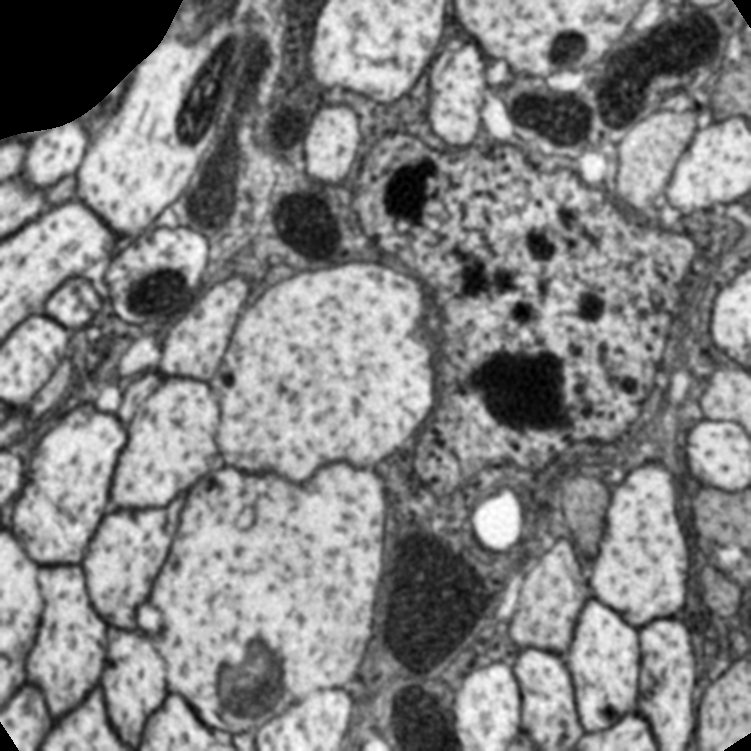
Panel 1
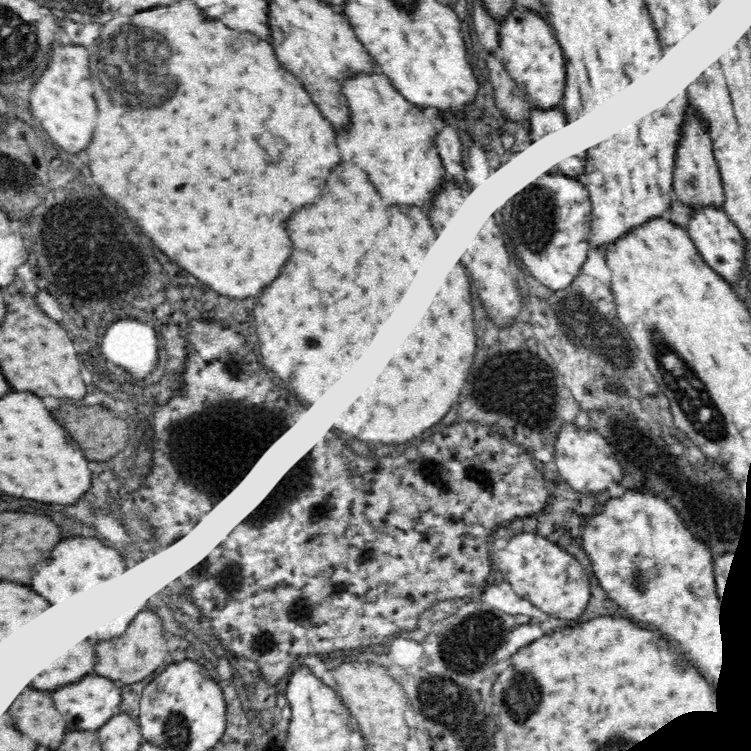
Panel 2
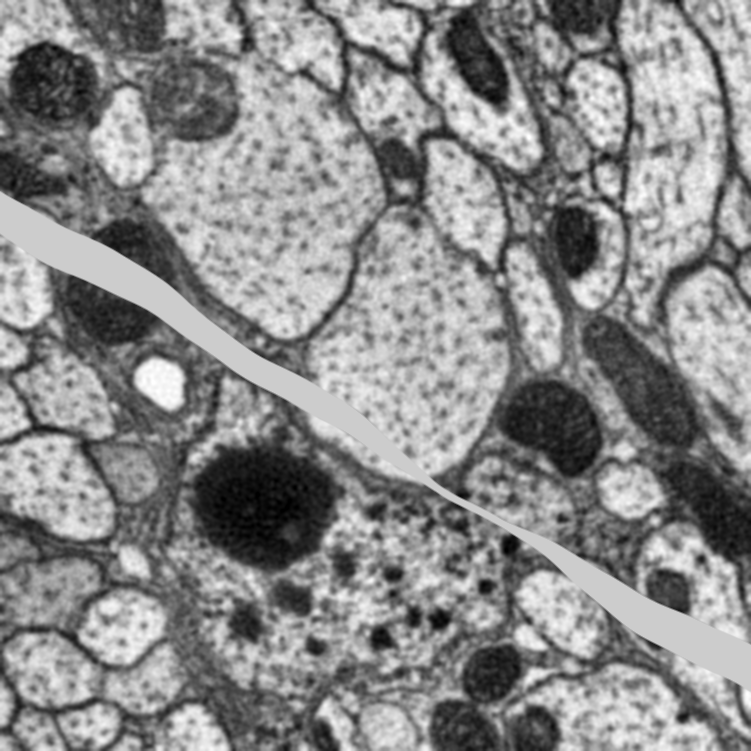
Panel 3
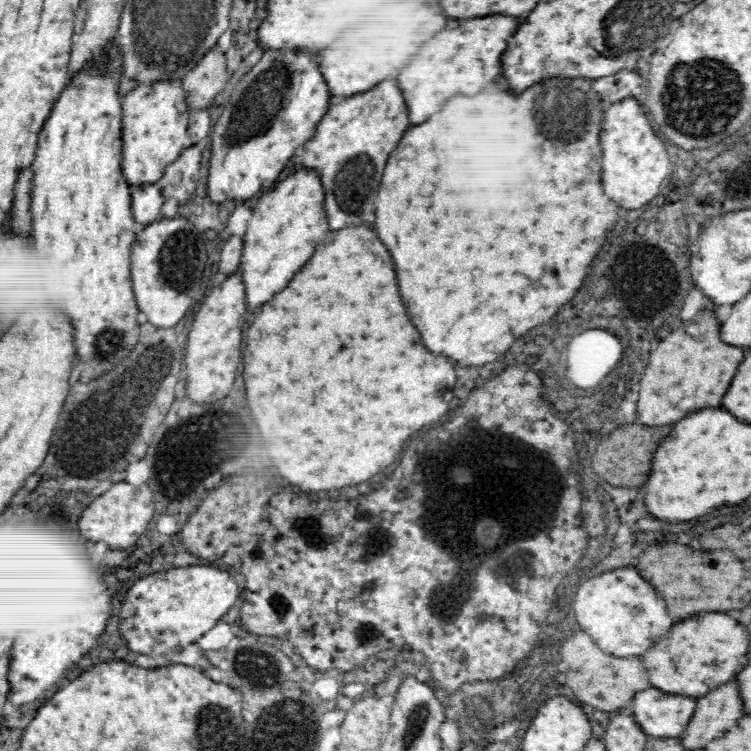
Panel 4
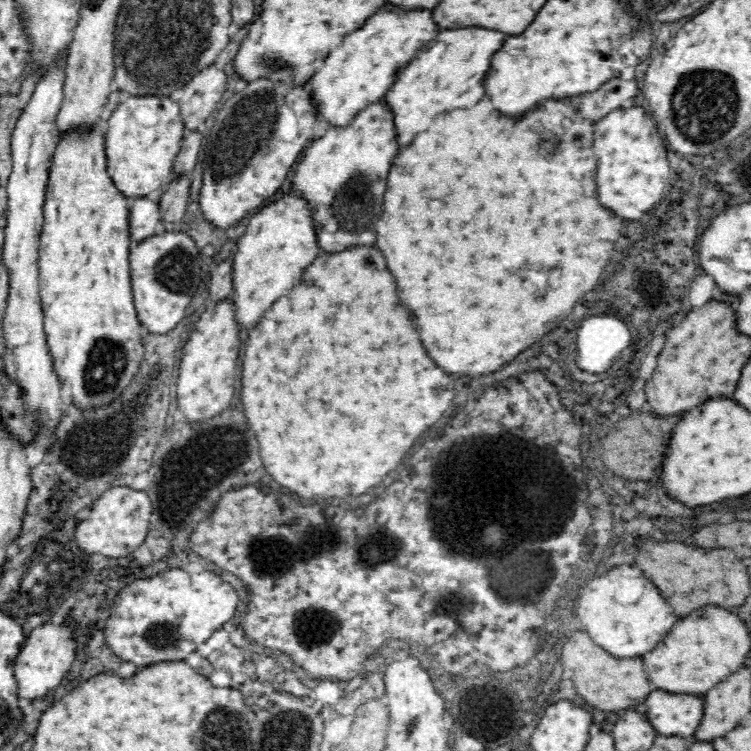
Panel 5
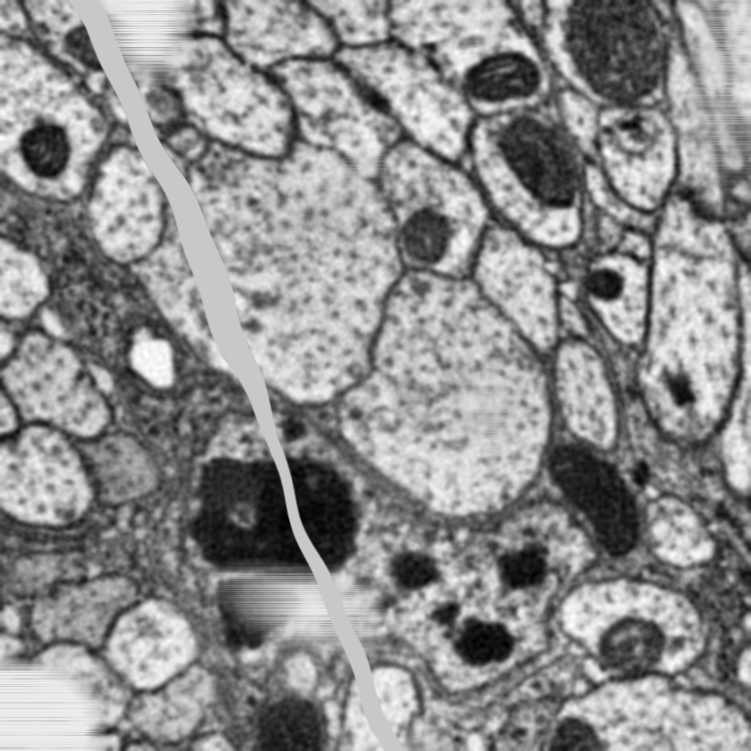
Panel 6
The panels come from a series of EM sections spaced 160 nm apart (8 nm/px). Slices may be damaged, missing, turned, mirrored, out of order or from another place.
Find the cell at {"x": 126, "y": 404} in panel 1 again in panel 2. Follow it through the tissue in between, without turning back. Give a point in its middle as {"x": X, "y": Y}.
{"x": 450, "y": 149}

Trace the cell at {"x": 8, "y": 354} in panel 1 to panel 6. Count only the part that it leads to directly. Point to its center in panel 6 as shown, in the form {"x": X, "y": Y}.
{"x": 643, "y": 180}

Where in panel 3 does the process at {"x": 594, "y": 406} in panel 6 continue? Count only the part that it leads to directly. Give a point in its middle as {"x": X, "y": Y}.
{"x": 541, "y": 323}

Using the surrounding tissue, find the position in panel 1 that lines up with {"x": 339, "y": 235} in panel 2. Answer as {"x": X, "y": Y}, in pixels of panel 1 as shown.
{"x": 286, "y": 420}

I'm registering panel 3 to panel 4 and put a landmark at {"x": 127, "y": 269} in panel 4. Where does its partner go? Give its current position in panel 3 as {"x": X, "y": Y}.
{"x": 630, "y": 258}

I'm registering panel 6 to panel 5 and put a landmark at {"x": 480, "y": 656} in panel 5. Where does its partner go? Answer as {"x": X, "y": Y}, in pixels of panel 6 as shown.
{"x": 302, "y": 682}

